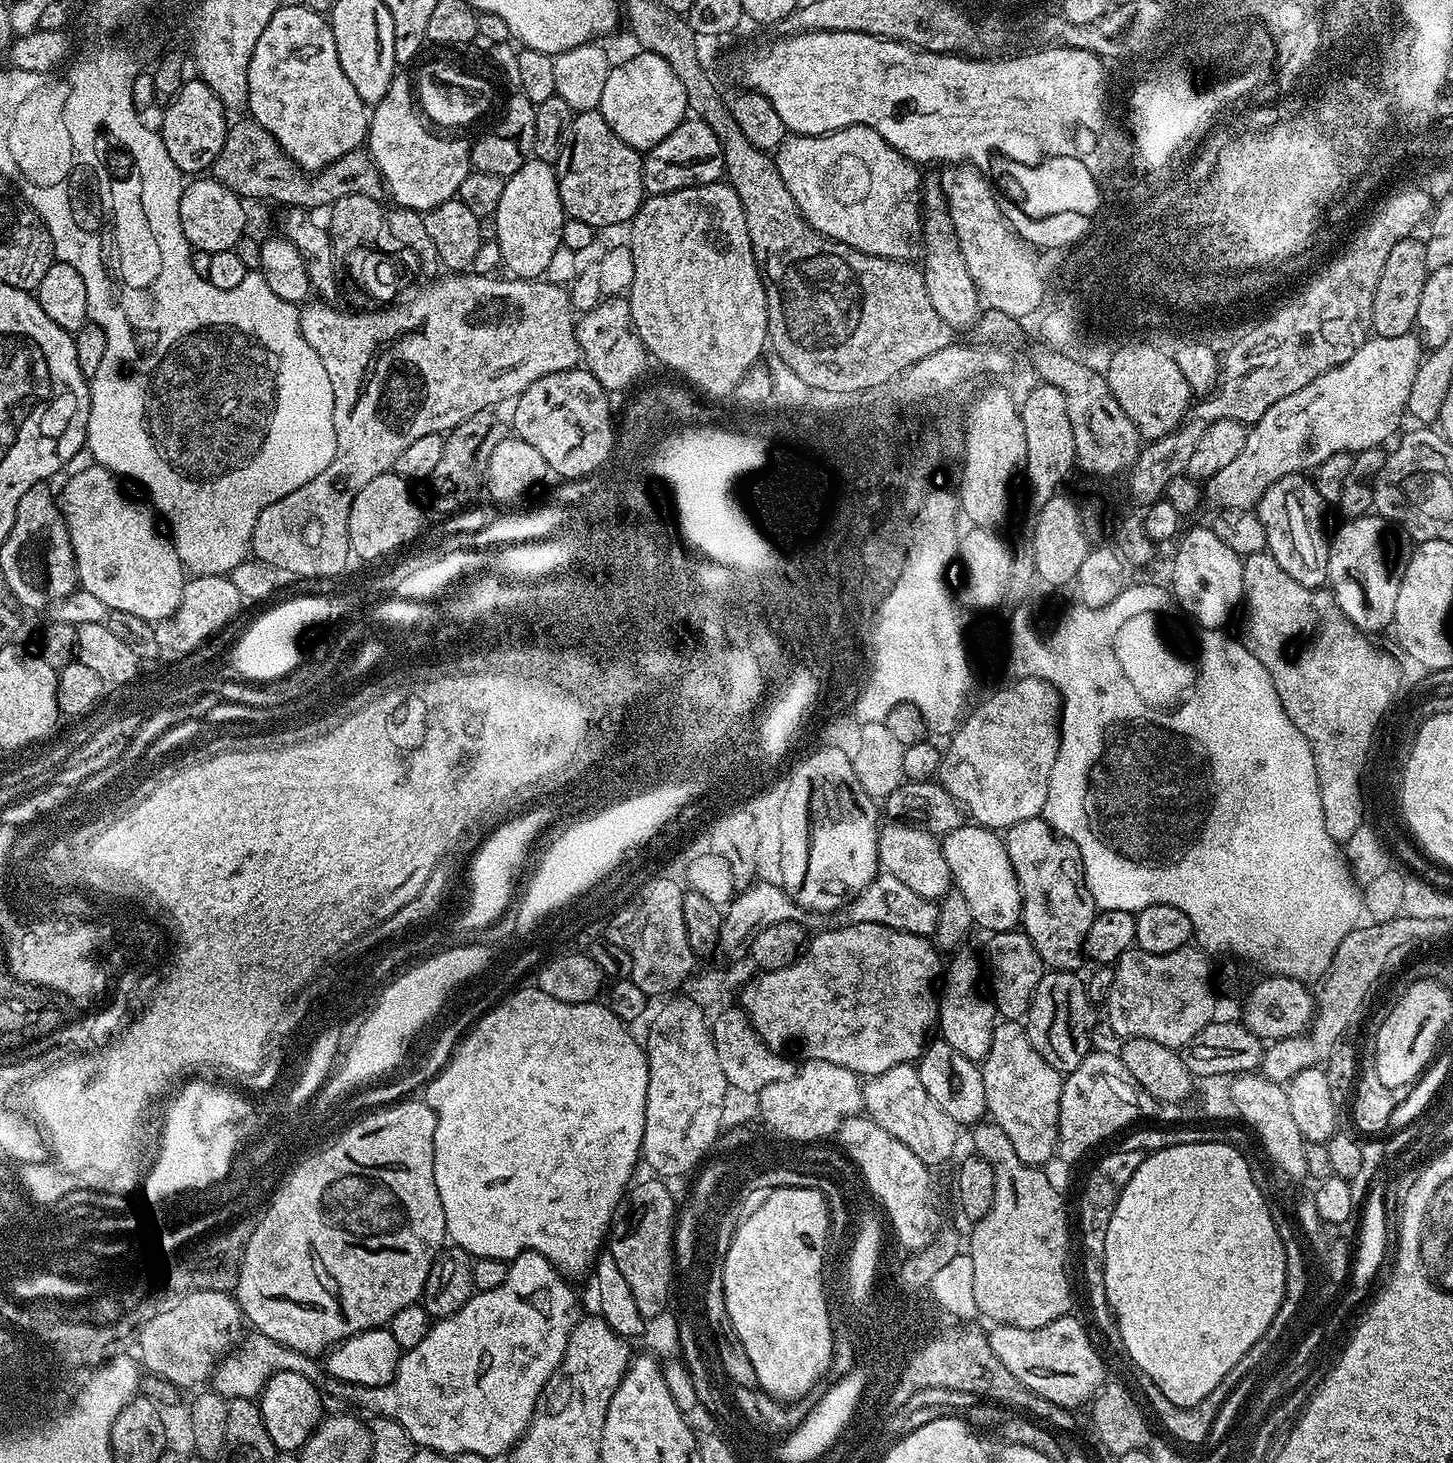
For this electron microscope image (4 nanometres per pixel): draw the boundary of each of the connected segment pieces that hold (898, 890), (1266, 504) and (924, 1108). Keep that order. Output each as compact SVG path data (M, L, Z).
M888 872L877 873L875 879L857 893L850 901L850 906L828 912L824 915L809 912L798 906L783 887L772 882L755 881L730 900L723 913L723 925L720 927L718 948L730 960L739 960L751 951L754 938L776 922L796 921L806 928L822 927L823 929L845 928L852 924L876 924L890 926L891 929L902 930L904 933L931 937L937 928L938 906L928 898L916 894L909 886Z
M1295 472L1286 478L1278 478L1278 482L1270 485L1254 509L1254 514L1260 519L1260 525L1264 527L1267 551L1275 560L1276 565L1287 576L1294 578L1294 582L1307 588L1324 588L1327 585L1330 540L1329 537L1324 537L1324 512L1320 509L1320 507L1324 508L1325 504L1325 500L1320 496L1313 481L1305 473Z
M890 1066L890 1070L882 1074L867 1077L862 1087L864 1108L870 1119L878 1122L882 1130L890 1130L898 1142L910 1146L910 1150L914 1150L914 1154L918 1154L924 1164L944 1164L955 1154L958 1126L946 1115L946 1110L938 1110L930 1094L926 1094L926 1086L922 1086L922 1078L915 1066Z

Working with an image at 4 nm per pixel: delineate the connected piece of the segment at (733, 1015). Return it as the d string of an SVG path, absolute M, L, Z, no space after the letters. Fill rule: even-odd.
M733 1006L719 1015L718 1020L712 1022L711 1026L714 1050L718 1050L718 1066L722 1066L722 1074L726 1074L729 1089L736 1091L737 1088L740 1092L758 1094L763 1088L770 1086L770 1082L782 1082L792 1076L793 1061L766 1046L743 1008Z

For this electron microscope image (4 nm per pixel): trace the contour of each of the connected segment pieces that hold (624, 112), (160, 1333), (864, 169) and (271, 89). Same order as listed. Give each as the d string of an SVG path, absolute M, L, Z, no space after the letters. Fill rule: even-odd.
M640 50L637 53L637 56L612 67L606 78L606 87L602 89L598 110L602 118L606 118L610 130L614 130L626 146L643 154L669 136L689 115L690 109L686 86L682 86L670 62L653 52Z
M216 1292L213 1295L195 1295L194 1297L186 1298L185 1300L180 1299L180 1301L174 1306L174 1310L171 1310L171 1312L164 1312L161 1316L155 1316L155 1319L151 1319L150 1322L146 1322L144 1324L139 1325L138 1332L140 1332L140 1356L139 1359L142 1361L144 1359L143 1367L147 1369L149 1368L150 1371L153 1372L156 1376L161 1376L164 1380L169 1380L170 1383L173 1384L176 1388L192 1388L195 1389L197 1386L195 1384L200 1384L209 1379L211 1377L215 1367L217 1364L220 1363L222 1357L229 1351L230 1343L228 1344L228 1336L232 1340L239 1341L241 1339L242 1333L245 1331L243 1328L246 1328L246 1321L244 1318L243 1312L240 1311L240 1305L236 1303L235 1299L229 1293L226 1292ZM176 1320L188 1320L188 1322L184 1322L184 1326L182 1326L182 1330L176 1330L174 1328L174 1322Z
M852 124L848 128L840 128L837 132L828 132L825 136L797 136L789 135L779 148L775 149L774 159L778 166L778 174L782 174L782 182L786 182L786 190L790 190L790 198L798 206L800 213L804 215L804 221L814 230L818 230L822 235L829 236L831 240L840 240L846 246L850 246L859 252L865 252L871 256L881 256L887 260L903 260L912 262L921 255L922 252L922 175L921 169L907 160L894 146L882 138L870 126Z
M299 2L277 7L270 22L266 22L266 30L262 30L250 54L246 108L252 111L249 112L251 119L258 121L287 156L305 170L315 170L359 149L368 134L370 108L358 98L358 90L354 90L350 78L342 71L331 23L321 13L303 8Z

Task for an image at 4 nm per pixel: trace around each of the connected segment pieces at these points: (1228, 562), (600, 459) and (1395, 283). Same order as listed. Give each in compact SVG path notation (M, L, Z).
M1211 527L1192 528L1186 532L1175 541L1177 544L1176 553L1172 556L1172 592L1199 627L1223 629L1224 623L1231 618L1232 611L1241 607L1244 598L1244 561L1241 553L1222 542L1222 538L1218 538Z
M577 366L567 368L561 372L551 372L526 386L526 390L515 397L516 409L512 412L512 424L516 427L515 435L521 440L530 442L542 458L546 458L549 469L566 479L572 480L575 476L588 476L599 464L607 465L613 455L610 450L610 425L608 419L614 412L609 393L594 378L587 367Z
M1407 236L1398 242L1398 246L1394 246L1394 250L1390 250L1390 258L1386 258L1386 266L1382 270L1382 278L1378 282L1375 294L1372 315L1375 335L1386 338L1407 336L1417 327L1418 306L1429 273L1424 240L1415 240L1414 237Z

